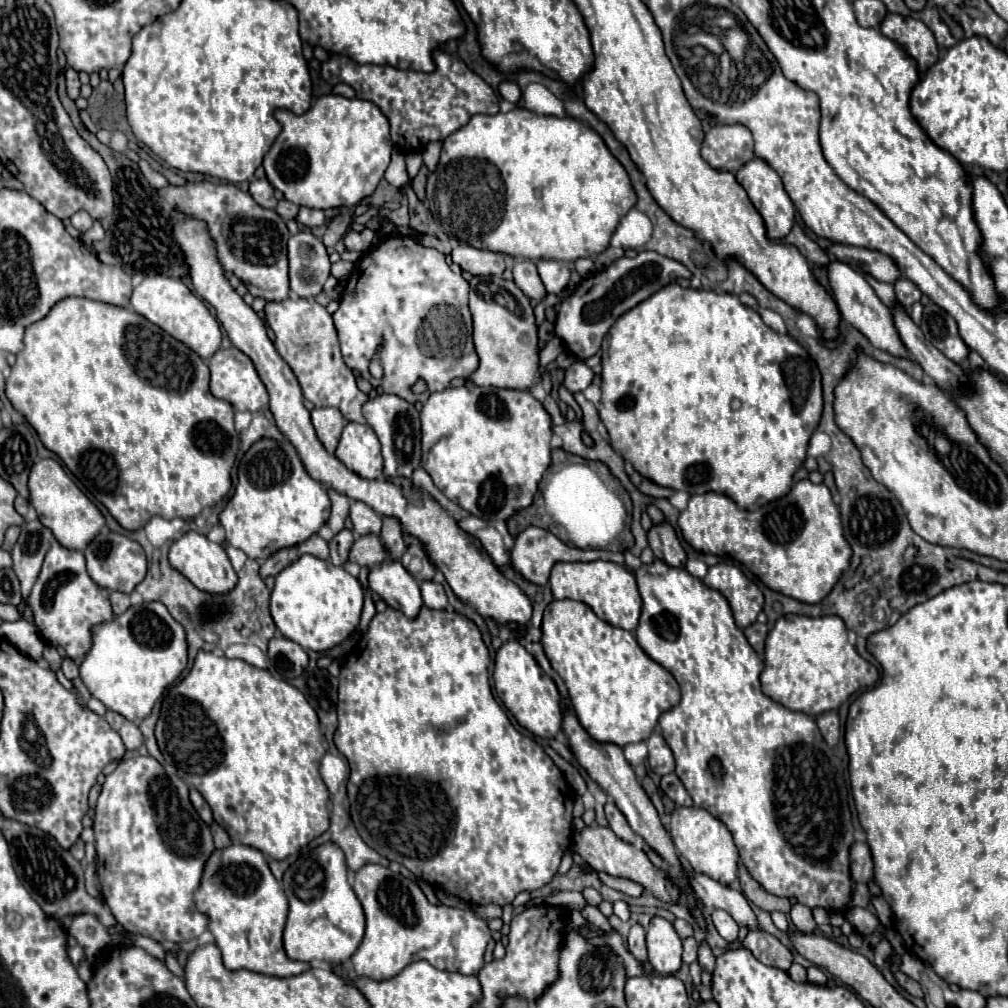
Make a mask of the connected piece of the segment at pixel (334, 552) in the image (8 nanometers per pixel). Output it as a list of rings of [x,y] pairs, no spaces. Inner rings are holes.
[[[341,530],[339,534],[335,534],[331,540],[329,540],[329,550],[331,550],[331,562],[335,566],[343,566],[347,562],[347,554],[349,554],[349,548],[351,544],[355,542],[355,534],[351,530]]]

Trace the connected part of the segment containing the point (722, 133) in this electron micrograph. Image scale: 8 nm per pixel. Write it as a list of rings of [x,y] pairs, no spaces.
[[[743,124],[713,126],[703,140],[701,156],[715,170],[737,172],[749,158],[753,158],[751,130]]]

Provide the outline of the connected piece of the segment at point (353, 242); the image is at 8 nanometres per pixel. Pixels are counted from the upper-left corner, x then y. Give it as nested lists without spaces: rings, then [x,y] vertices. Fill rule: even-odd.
[[[365,228],[363,232],[355,232],[351,230],[345,238],[343,238],[343,244],[345,244],[345,250],[347,252],[365,252],[371,248],[371,242],[375,238],[375,232],[371,228]]]

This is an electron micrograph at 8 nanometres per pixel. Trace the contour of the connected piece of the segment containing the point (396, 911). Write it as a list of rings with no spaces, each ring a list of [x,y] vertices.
[[[373,862],[357,870],[353,890],[367,920],[365,938],[351,956],[357,976],[381,982],[397,976],[409,962],[417,960],[427,960],[437,970],[459,974],[477,974],[483,968],[483,954],[491,940],[491,930],[471,910],[433,906],[413,880]]]

